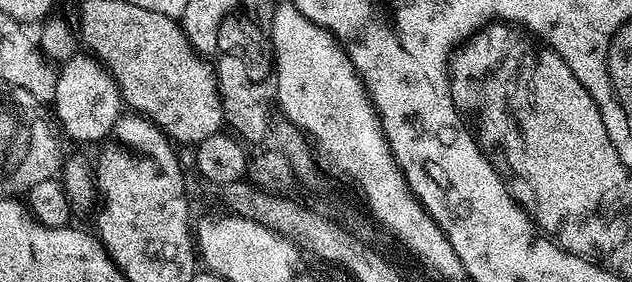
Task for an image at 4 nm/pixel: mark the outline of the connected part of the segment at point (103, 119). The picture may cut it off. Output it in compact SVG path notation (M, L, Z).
M77 53L63 62L57 77L52 109L61 130L74 140L86 143L100 143L109 138L122 117L124 104L115 79L107 73L106 68L92 55Z

